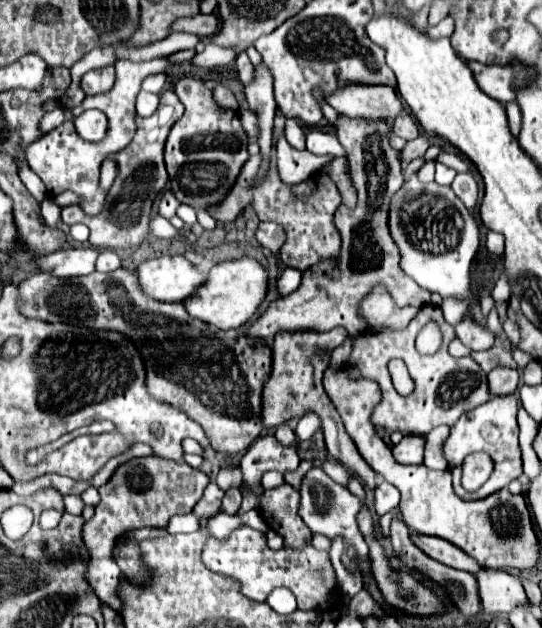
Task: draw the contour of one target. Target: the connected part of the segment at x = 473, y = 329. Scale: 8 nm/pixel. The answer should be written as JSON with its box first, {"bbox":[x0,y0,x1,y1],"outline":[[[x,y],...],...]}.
{"bbox":[456,317,494,351],"outline":[[[464,317],[462,323],[456,325],[456,337],[472,351],[486,351],[494,345],[494,337],[490,335],[490,331],[482,329],[468,317]]]}

